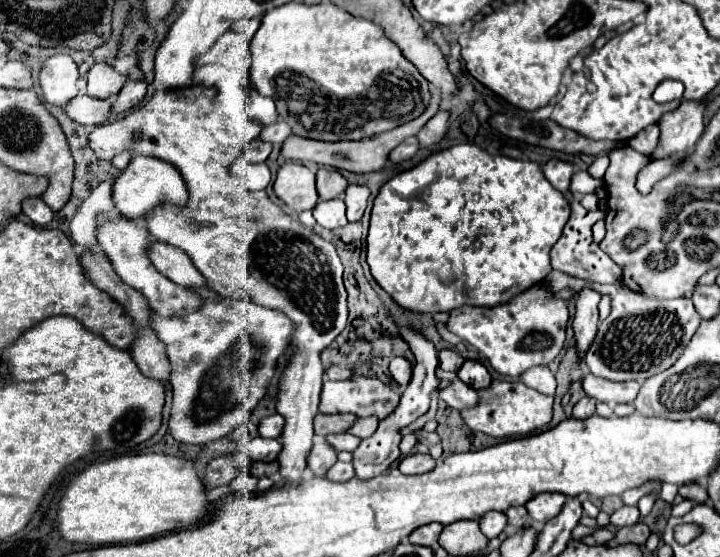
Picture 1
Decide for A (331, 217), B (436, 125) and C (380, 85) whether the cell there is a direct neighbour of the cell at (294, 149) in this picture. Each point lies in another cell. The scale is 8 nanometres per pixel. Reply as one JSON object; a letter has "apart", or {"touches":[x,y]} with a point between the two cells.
{"A":"apart","B":{"touches":[428,120]},"C":{"touches":[368,136]}}

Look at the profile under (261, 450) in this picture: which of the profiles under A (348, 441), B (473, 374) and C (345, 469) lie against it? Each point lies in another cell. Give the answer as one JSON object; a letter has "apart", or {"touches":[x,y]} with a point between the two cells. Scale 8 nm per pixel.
{"A":"apart","B":"apart","C":"apart"}

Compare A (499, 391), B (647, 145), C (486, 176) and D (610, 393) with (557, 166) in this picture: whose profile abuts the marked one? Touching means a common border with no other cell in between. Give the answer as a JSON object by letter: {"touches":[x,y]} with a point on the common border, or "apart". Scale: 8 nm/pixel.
{"A":"apart","B":"apart","C":{"touches":[549,181]},"D":"apart"}

